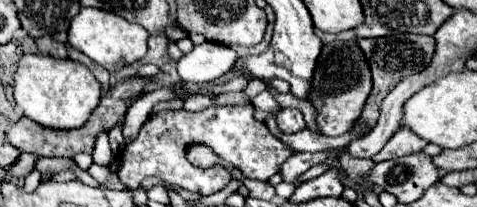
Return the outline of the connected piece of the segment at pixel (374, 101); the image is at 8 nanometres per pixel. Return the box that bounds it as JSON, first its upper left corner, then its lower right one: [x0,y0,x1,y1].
[358,33,436,129]

